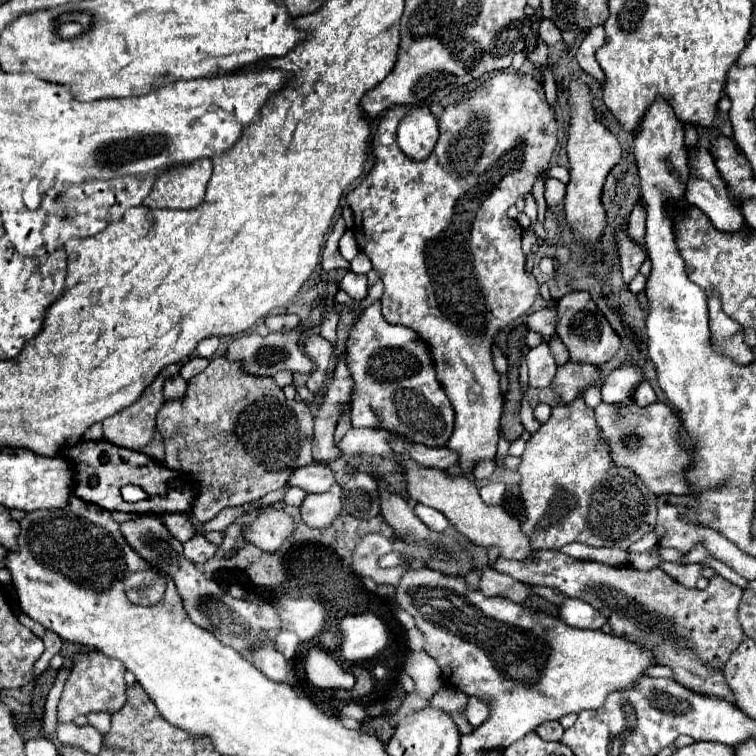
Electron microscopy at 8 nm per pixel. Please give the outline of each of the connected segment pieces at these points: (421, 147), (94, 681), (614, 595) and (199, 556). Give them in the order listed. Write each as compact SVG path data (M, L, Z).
M412 108L398 124L398 146L414 160L424 160L438 140L438 120L430 108Z
M84 652L72 656L70 674L66 678L62 698L58 702L58 720L60 722L72 722L78 714L90 714L90 712L116 712L126 702L126 682L124 682L126 668L120 662L114 662L106 658L102 652Z
M540 550L538 552L538 562L506 562L502 558L496 560L494 568L498 572L510 574L512 578L526 582L526 584L536 584L536 586L546 586L560 590L568 598L578 598L594 606L610 624L614 636L622 636L638 646L646 646L658 664L672 668L674 680L698 694L710 694L718 698L726 698L728 702L734 702L734 696L730 694L730 688L726 686L724 680L724 664L728 662L730 654L740 646L744 640L744 632L738 626L736 620L736 610L738 602L742 598L742 590L728 582L722 576L712 576L706 590L698 588L686 588L674 578L670 578L664 570L652 568L652 570L636 570L630 566L608 566L602 562L582 562L574 560L558 550Z
M196 534L194 538L190 538L186 544L184 544L184 554L186 558L190 558L194 564L202 566L208 558L212 558L216 552L216 546L210 544L204 534Z

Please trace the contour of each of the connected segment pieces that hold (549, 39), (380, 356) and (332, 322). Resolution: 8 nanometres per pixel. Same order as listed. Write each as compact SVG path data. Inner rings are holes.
M544 18L542 22L540 22L540 38L546 42L546 44L556 44L558 40L560 40L560 30L558 30L558 26L552 22L552 20L548 20L548 18Z
M380 304L370 306L352 326L346 338L346 366L354 380L352 390L352 426L354 428L386 428L394 434L406 436L410 442L424 444L424 446L446 446L448 438L452 436L454 428L454 410L452 404L436 378L436 366L432 354L420 336L406 328L386 324L380 314Z
M328 310L326 320L324 320L324 324L320 327L320 335L328 340L334 348L336 348L337 343L337 324L339 318L339 314L332 312L332 310Z

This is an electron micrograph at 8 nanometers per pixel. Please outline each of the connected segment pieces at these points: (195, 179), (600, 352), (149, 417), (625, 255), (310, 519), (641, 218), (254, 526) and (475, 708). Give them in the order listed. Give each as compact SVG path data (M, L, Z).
M192 162L190 166L178 166L170 174L162 174L154 190L144 200L148 208L170 208L170 210L192 210L206 194L206 184L212 174L212 162Z
M570 292L570 294L560 298L560 302L558 302L556 334L566 344L568 352L570 352L570 360L580 362L580 364L600 366L600 364L608 362L618 352L618 348L622 344L620 336L608 324L608 320L598 310L598 306L592 302L588 292Z
M178 364L166 366L166 368L156 376L156 380L142 392L142 396L140 396L134 404L130 404L128 408L120 410L120 412L114 414L114 416L104 418L104 420L102 420L104 440L106 440L106 442L112 442L112 444L116 444L116 446L132 448L132 450L140 450L142 446L146 446L146 444L152 440L152 436L154 436L154 430L156 430L156 414L158 414L158 410L162 408L162 402L164 402L164 398L162 398L162 386L164 386L166 380L178 376L178 372L180 372L180 366L178 366Z
M618 232L618 248L620 248L620 266L622 266L622 278L624 282L632 282L632 278L638 274L640 264L646 260L646 252L638 248L626 232Z
M334 484L324 494L306 494L306 498L300 504L300 514L304 524L310 528L330 528L334 520L340 516L340 486Z
M636 204L634 210L632 210L632 214L630 214L630 218L628 218L628 234L630 234L630 238L634 238L634 242L638 246L642 246L646 250L644 222L646 222L646 210L640 204Z
M262 508L254 522L248 524L246 538L262 550L276 552L292 532L292 518L284 510Z
M470 698L468 706L466 706L466 718L472 726L480 726L486 722L486 718L490 716L490 704L486 700L480 698Z

